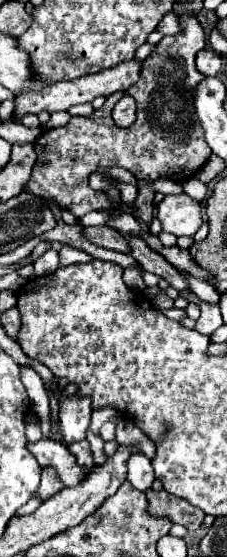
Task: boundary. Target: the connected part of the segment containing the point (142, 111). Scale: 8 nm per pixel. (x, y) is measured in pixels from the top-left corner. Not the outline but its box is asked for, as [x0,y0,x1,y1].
[25,17,211,227]

